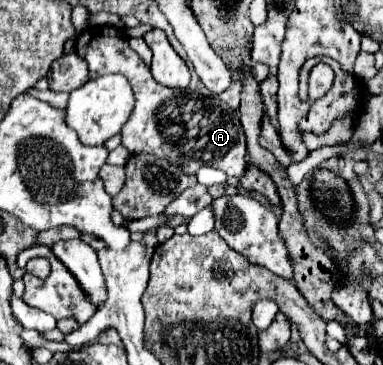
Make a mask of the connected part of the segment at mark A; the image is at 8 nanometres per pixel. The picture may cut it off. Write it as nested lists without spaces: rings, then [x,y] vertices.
[[[88,26],[78,34],[74,52],[88,64],[88,78],[122,74],[134,90],[134,108],[122,126],[122,146],[130,154],[148,152],[180,166],[184,174],[196,174],[200,166],[212,166],[228,176],[242,176],[246,170],[246,138],[238,112],[226,102],[190,90],[174,90],[158,84],[150,68],[128,46],[128,36],[114,26]]]

